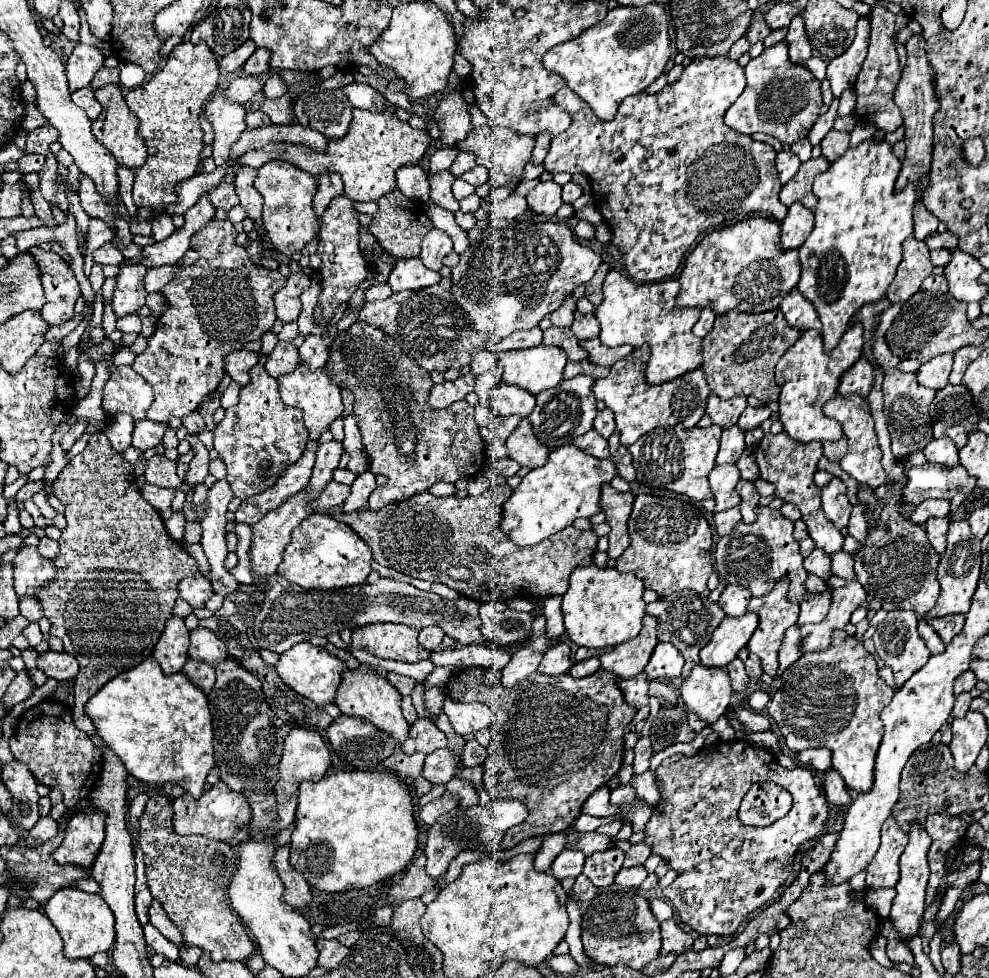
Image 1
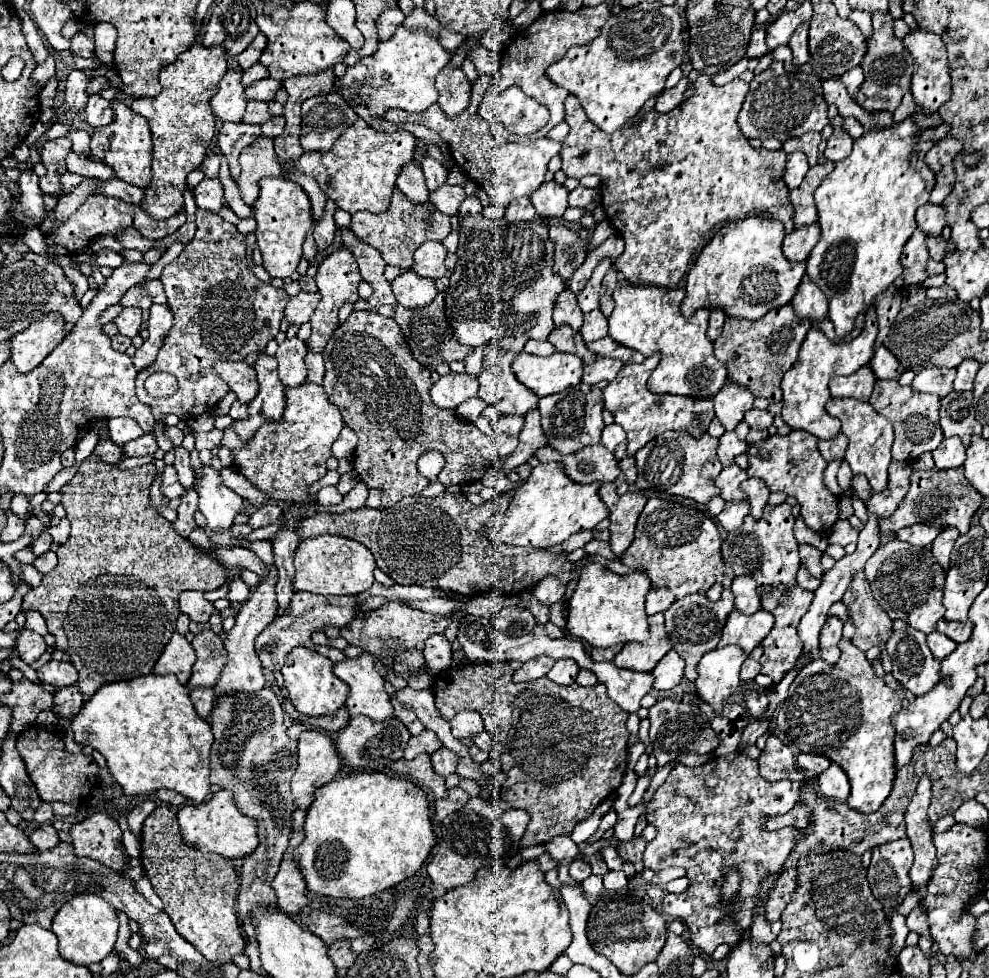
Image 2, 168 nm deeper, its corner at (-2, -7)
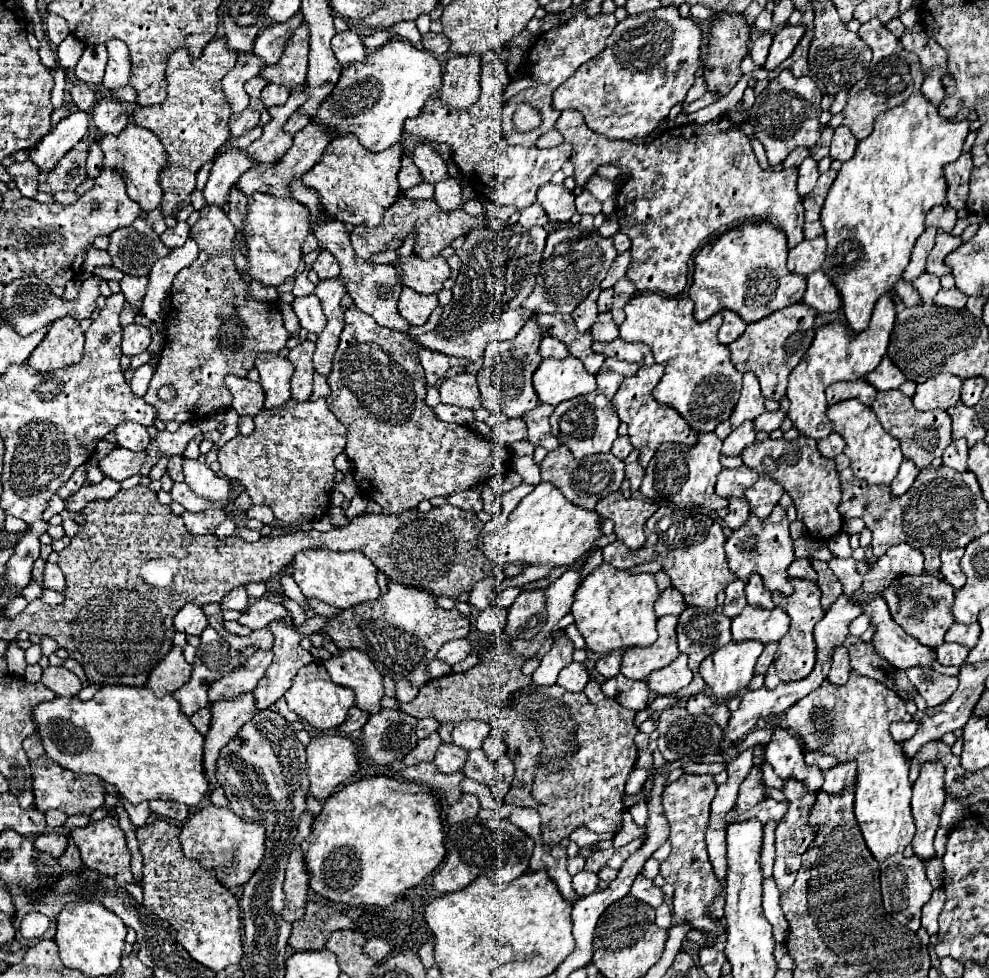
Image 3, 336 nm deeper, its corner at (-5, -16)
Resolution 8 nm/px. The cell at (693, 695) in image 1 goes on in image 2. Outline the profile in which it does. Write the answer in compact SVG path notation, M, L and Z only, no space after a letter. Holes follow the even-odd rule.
M737 645L713 649L701 657L697 665L699 677L695 681L697 695L715 711L721 711L723 701L727 701L737 691L741 683L739 671L745 659L747 653Z

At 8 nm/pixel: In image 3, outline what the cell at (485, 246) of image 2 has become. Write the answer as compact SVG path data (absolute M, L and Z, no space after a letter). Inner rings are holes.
M520 224L504 226L502 230L472 228L466 242L456 254L462 260L456 284L452 286L452 300L444 306L440 322L432 332L416 336L414 342L436 352L470 358L472 362L484 356L484 348L494 340L512 340L520 328L534 316L522 308L522 302L534 288L534 270L542 260L546 246L546 230L520 228Z

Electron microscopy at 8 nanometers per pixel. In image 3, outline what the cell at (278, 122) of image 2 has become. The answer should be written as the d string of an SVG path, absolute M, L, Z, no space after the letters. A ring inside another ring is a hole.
M298 110L298 112L294 112L294 114L288 118L288 122L284 124L284 132L288 132L290 136L294 136L294 134L296 134L298 130L302 130L308 122L310 122L310 118L304 116L304 114Z

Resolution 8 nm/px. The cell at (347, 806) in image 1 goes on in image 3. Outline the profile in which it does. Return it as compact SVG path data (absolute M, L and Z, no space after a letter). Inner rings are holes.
M386 776L362 778L334 792L316 816L312 836L302 842L302 850L310 874L310 888L332 902L352 902L352 906L390 906L408 888L420 884L446 854L440 810L432 790L422 784L398 782Z

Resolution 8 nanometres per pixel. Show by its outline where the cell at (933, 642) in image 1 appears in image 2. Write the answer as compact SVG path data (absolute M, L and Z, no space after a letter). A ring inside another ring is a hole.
M933 631L927 635L927 645L935 659L945 659L949 653L957 649L957 643L951 641L947 635L941 635L939 631Z

